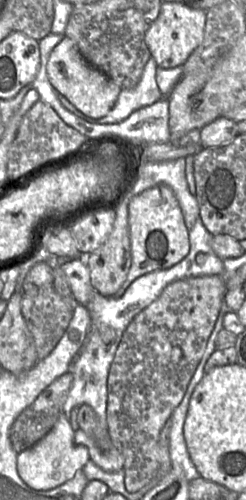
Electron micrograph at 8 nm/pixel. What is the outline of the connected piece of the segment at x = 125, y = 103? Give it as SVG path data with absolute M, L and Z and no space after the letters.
M154 58L147 61L138 84L131 89L121 89L113 108L101 118L91 118L78 110L62 94L57 92L59 101L76 116L95 124L113 124L126 119L134 111L152 105L160 100L163 95L156 82L158 66Z

